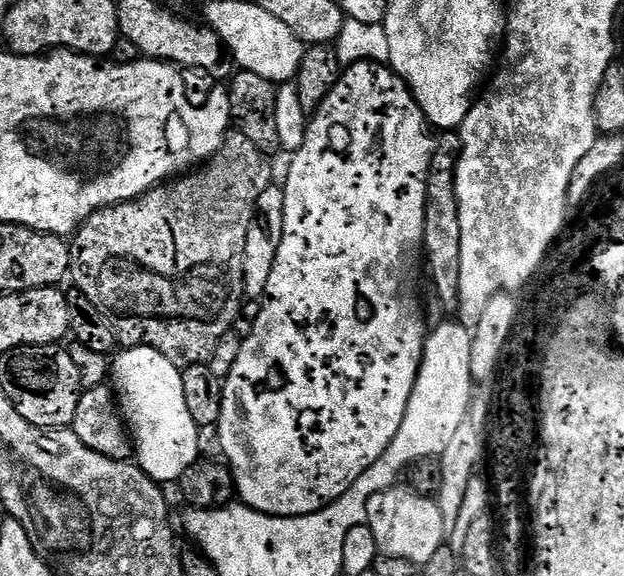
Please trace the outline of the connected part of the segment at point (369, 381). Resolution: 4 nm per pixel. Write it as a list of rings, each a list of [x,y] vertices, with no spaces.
[[[362,61],[356,65],[346,66],[340,72],[339,81],[333,87],[333,91],[329,91],[325,103],[321,103],[319,110],[307,122],[305,143],[301,143],[301,147],[290,158],[291,170],[287,173],[287,182],[282,182],[281,185],[283,194],[285,195],[285,223],[283,224],[283,234],[281,235],[281,247],[277,247],[277,263],[273,263],[273,272],[269,275],[267,291],[262,298],[260,314],[257,315],[253,333],[243,341],[241,355],[237,355],[237,363],[233,363],[233,371],[229,371],[229,375],[223,381],[221,415],[219,416],[217,426],[217,432],[219,432],[219,449],[223,452],[224,457],[222,457],[222,460],[225,462],[227,468],[231,470],[231,477],[235,481],[235,491],[238,500],[242,504],[248,505],[250,509],[257,510],[258,513],[267,513],[271,517],[300,517],[301,515],[309,515],[310,513],[321,511],[325,506],[331,505],[337,499],[341,499],[341,495],[345,495],[345,491],[349,491],[349,487],[353,487],[353,483],[357,483],[357,479],[361,479],[361,475],[365,475],[365,471],[369,471],[369,467],[373,467],[373,463],[377,463],[377,459],[381,459],[381,455],[385,455],[389,443],[393,443],[393,435],[397,435],[397,427],[401,427],[401,419],[405,419],[405,407],[409,407],[409,395],[413,395],[413,383],[417,383],[417,375],[423,362],[423,344],[427,342],[429,336],[429,325],[427,329],[426,323],[423,322],[423,305],[419,302],[419,273],[421,277],[421,258],[424,256],[423,232],[425,231],[427,176],[429,175],[429,167],[431,166],[432,152],[432,130],[427,124],[426,117],[423,116],[421,107],[415,102],[415,97],[411,93],[411,90],[395,74],[394,69],[387,65],[375,65],[371,61]]]

